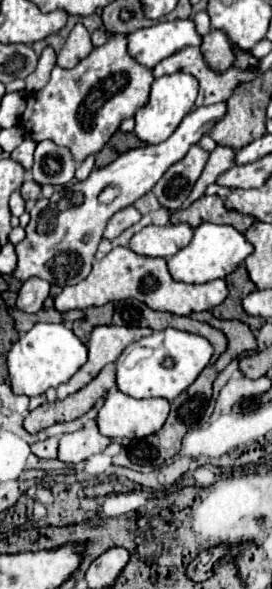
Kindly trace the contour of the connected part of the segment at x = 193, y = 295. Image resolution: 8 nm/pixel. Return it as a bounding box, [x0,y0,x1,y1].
[54,247,228,315]

